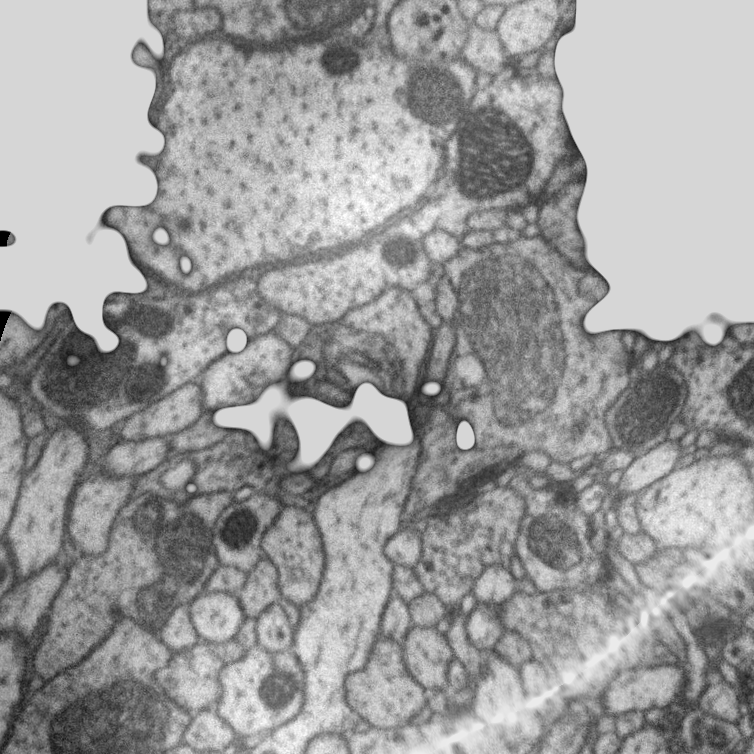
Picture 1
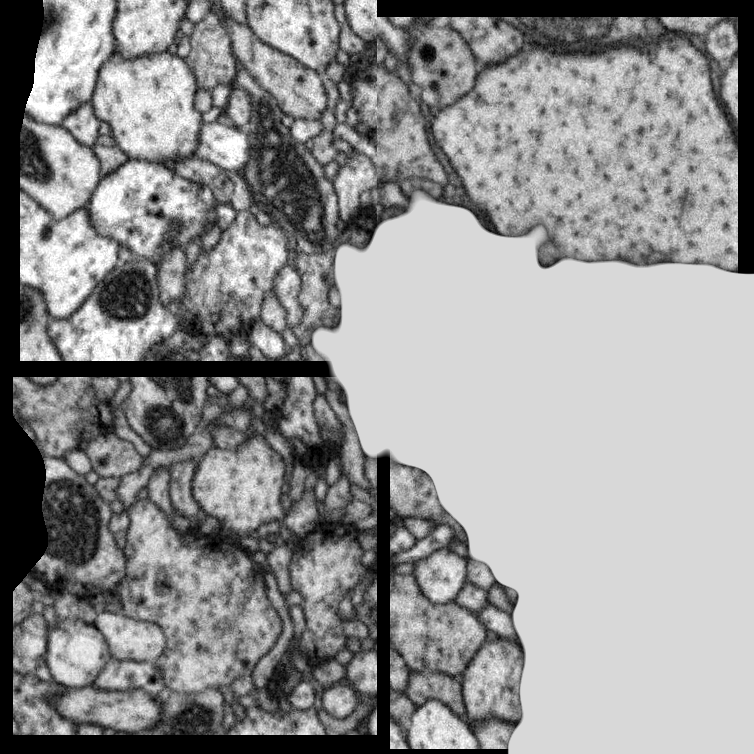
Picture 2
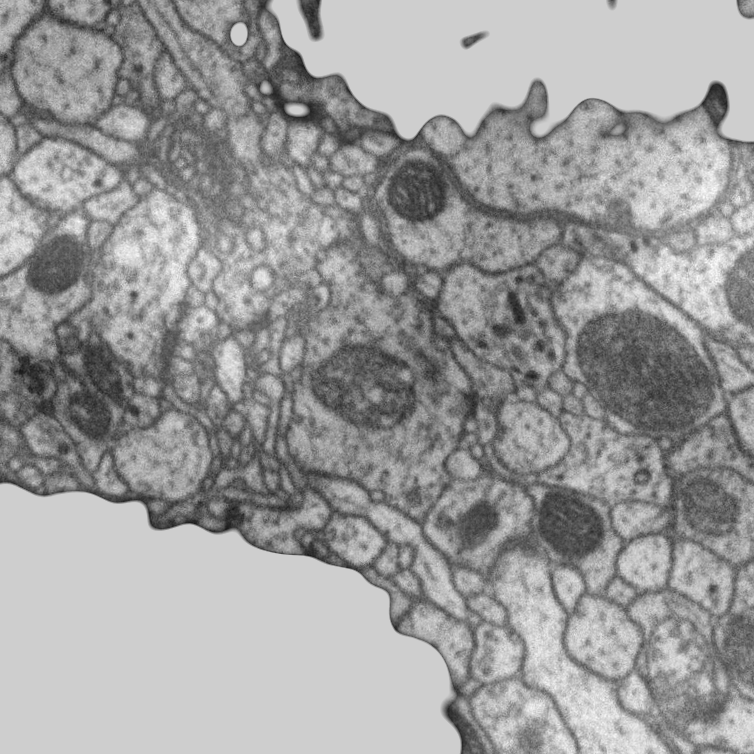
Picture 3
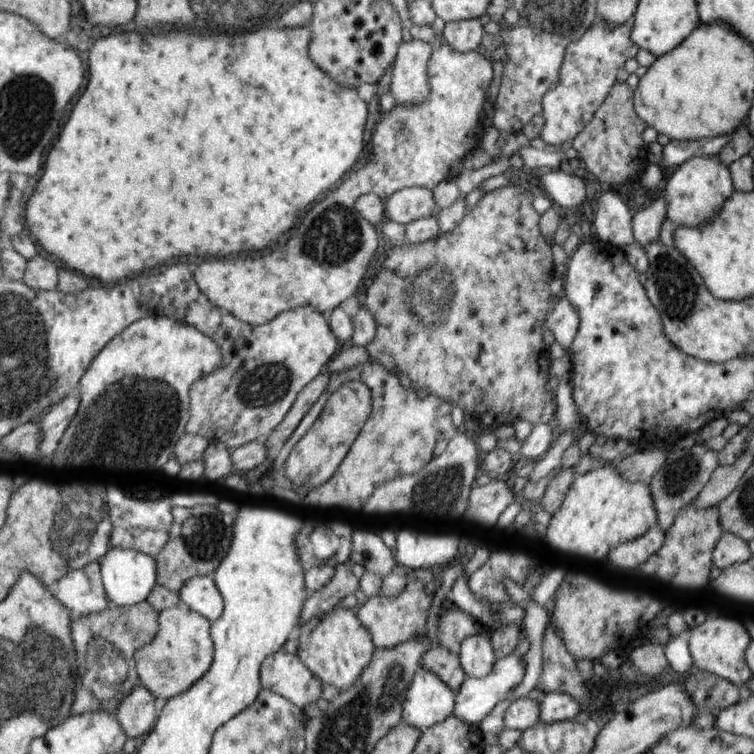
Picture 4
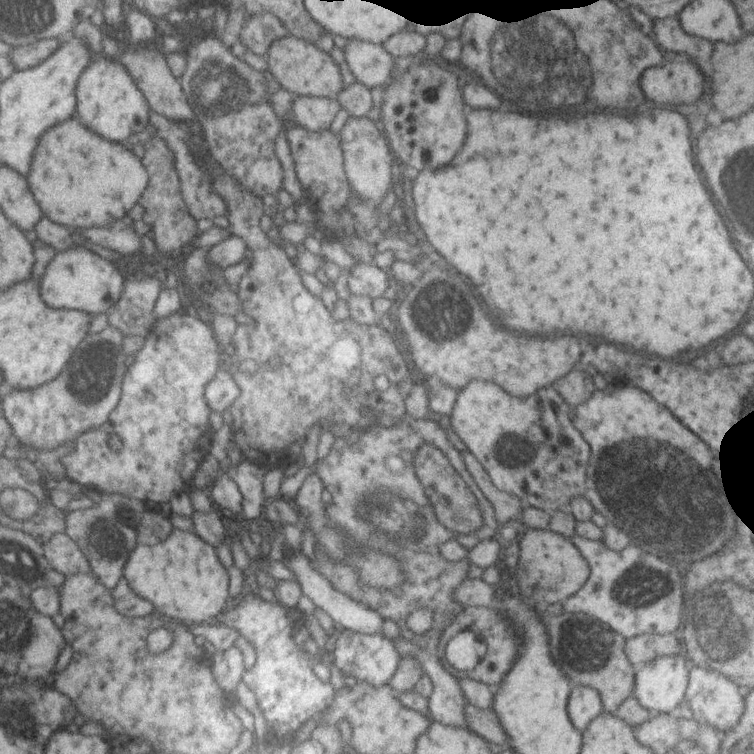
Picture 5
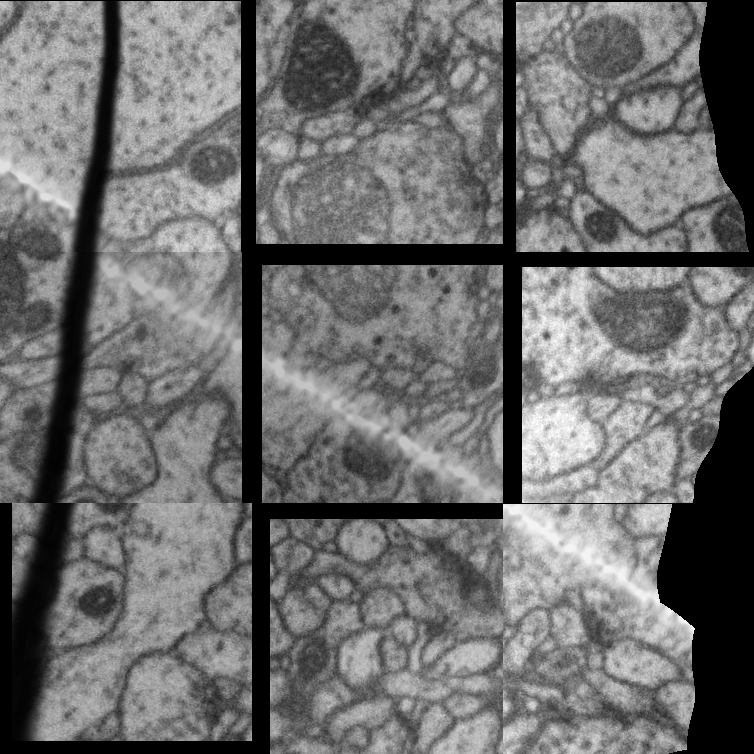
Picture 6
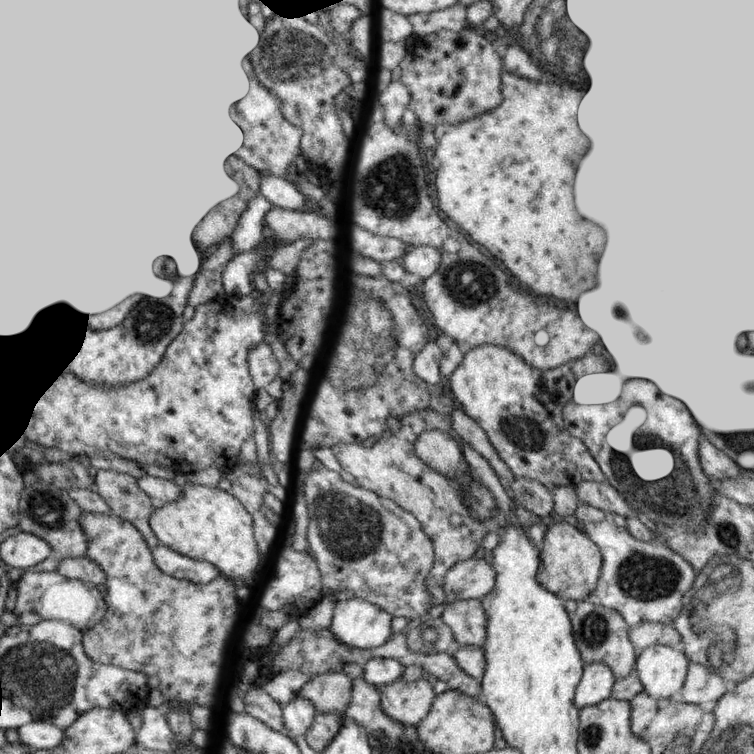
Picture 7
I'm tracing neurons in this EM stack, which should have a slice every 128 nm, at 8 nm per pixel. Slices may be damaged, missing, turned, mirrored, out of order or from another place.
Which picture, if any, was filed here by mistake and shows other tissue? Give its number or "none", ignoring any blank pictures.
none

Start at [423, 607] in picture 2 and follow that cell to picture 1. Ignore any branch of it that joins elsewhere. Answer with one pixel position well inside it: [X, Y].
[428, 655]

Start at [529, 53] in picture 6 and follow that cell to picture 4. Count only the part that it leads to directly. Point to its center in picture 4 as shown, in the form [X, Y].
[589, 74]

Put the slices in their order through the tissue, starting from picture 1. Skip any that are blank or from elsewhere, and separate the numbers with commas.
1, 6, 7, 4, 5, 3, 2

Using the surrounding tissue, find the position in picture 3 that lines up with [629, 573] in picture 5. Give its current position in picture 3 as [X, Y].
[607, 444]

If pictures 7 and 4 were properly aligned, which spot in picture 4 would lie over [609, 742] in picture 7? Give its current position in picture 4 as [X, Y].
[185, 647]

